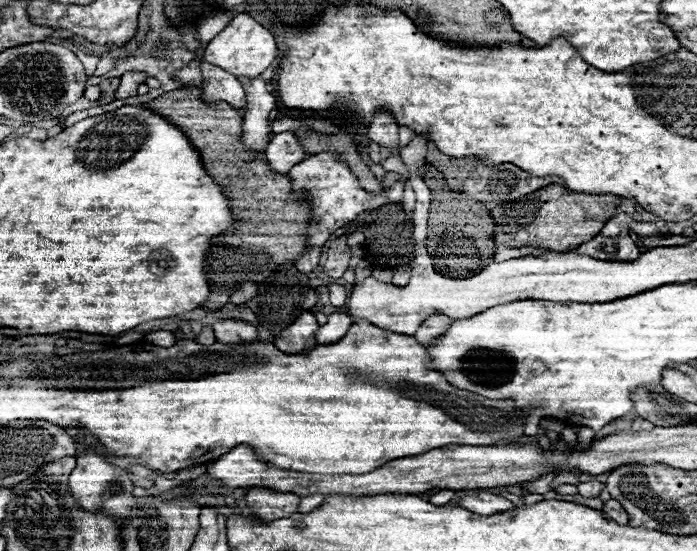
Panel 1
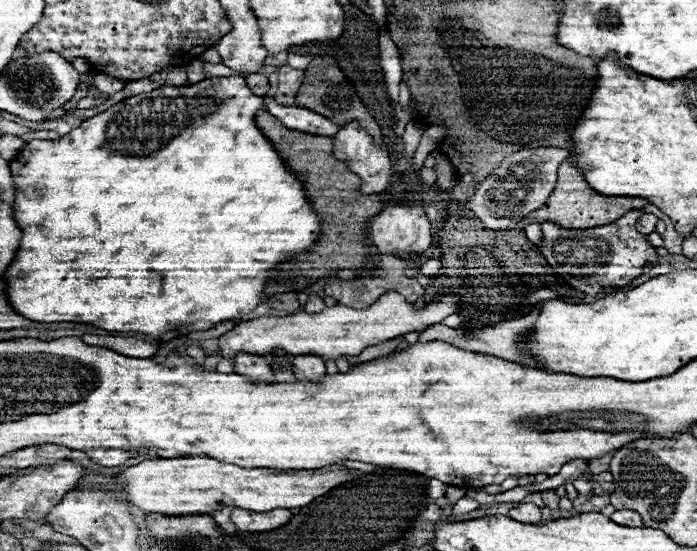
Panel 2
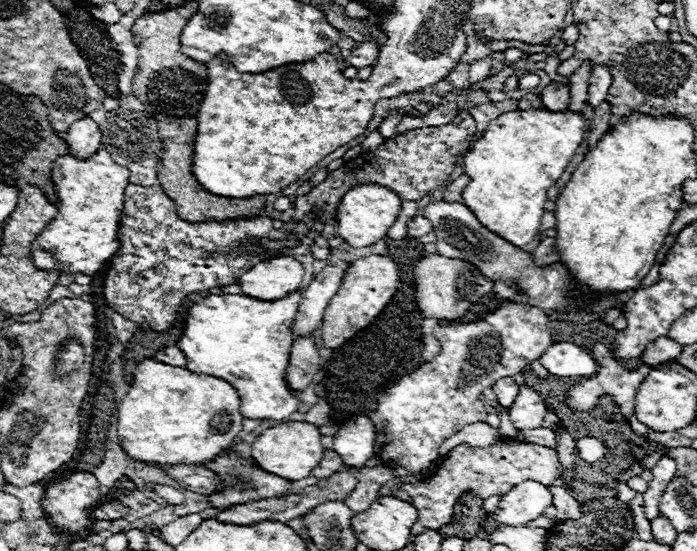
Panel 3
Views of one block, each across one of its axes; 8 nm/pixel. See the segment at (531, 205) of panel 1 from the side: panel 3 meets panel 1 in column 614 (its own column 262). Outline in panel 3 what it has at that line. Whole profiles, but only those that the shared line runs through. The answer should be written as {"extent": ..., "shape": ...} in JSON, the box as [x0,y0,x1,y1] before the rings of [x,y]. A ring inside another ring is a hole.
{"extent":[154,114,264,222],"shape":[[[154,114],[158,120],[158,134],[164,142],[162,160],[158,166],[158,180],[166,196],[170,196],[176,204],[176,212],[182,220],[188,222],[202,222],[202,220],[232,220],[232,218],[252,218],[262,216],[264,212],[264,196],[250,196],[250,198],[224,198],[206,192],[192,174],[192,154],[194,154],[194,140],[196,140],[196,118],[192,116],[164,116]]]}

